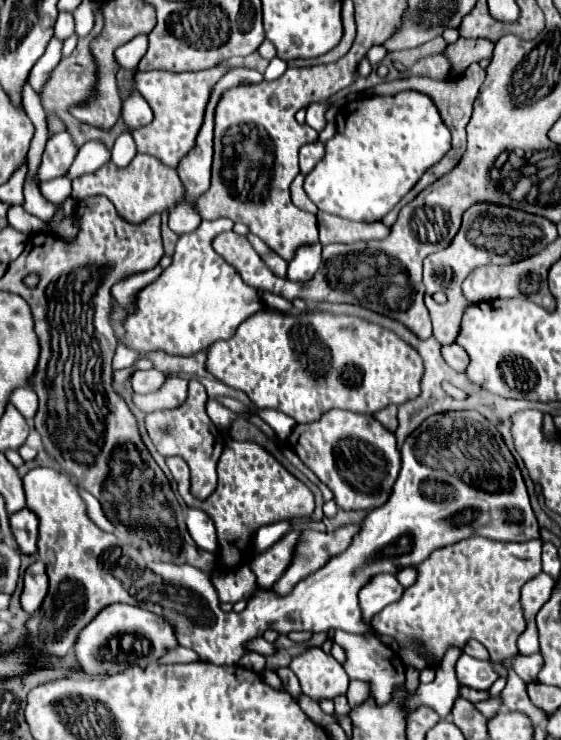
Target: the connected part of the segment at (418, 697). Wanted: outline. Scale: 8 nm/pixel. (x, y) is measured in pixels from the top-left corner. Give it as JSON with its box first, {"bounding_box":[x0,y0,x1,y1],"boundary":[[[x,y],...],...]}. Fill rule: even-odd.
{"bounding_box":[404,648,460,718],"boundary":[[[452,648],[446,654],[448,656],[444,656],[435,671],[434,682],[420,684],[413,693],[409,694],[404,706],[410,708],[410,712],[418,704],[426,704],[426,706],[434,708],[440,714],[440,718],[446,718],[451,713],[453,703],[459,695],[455,664],[460,657],[460,650]]]}

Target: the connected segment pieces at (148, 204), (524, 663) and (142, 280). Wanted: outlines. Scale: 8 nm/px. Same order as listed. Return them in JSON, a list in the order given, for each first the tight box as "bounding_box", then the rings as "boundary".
[{"bounding_box":[72,154,184,222],"boundary":[[[136,154],[134,160],[128,164],[128,168],[118,168],[116,164],[106,162],[102,168],[90,174],[82,174],[72,180],[72,198],[84,200],[88,196],[106,196],[112,200],[116,210],[128,220],[128,222],[140,222],[150,218],[156,212],[172,210],[174,204],[178,204],[184,198],[184,186],[180,184],[180,178],[176,170],[160,164],[154,156],[148,154]]]},{"bounding_box":[504,654,542,684],"boundary":[[[530,654],[530,656],[516,656],[516,658],[508,658],[504,662],[506,668],[514,668],[516,674],[528,684],[528,682],[534,682],[536,680],[536,674],[538,670],[542,668],[542,656],[540,654]]]},{"bounding_box":[112,266,162,312],"boundary":[[[156,266],[156,268],[148,270],[148,272],[134,274],[134,276],[128,276],[126,280],[118,282],[118,284],[112,288],[112,294],[114,294],[116,302],[118,302],[126,312],[132,312],[132,308],[136,308],[136,292],[140,292],[140,288],[146,288],[148,284],[152,284],[160,274],[162,274],[162,268]]]}]

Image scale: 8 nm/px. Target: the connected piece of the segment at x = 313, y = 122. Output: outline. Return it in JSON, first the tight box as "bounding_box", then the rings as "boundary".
{"bounding_box":[306,102,330,133],"boundary":[[[330,102],[326,103],[314,103],[312,111],[306,111],[306,123],[320,133],[326,126],[325,113],[330,105]]]}

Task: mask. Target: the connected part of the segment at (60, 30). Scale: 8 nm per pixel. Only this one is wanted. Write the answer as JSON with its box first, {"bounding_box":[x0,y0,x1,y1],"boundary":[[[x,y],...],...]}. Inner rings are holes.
{"bounding_box":[56,12,74,40],"boundary":[[[60,12],[58,14],[58,20],[56,20],[56,38],[58,40],[66,40],[66,38],[70,38],[74,34],[74,18],[72,18],[72,14],[66,14],[66,12]]]}

